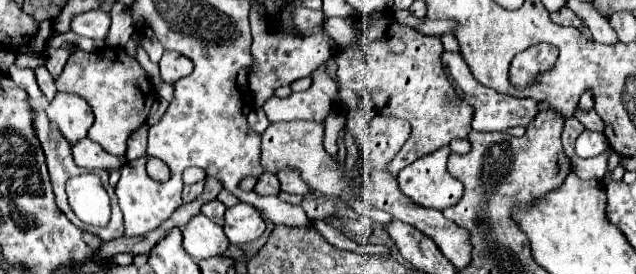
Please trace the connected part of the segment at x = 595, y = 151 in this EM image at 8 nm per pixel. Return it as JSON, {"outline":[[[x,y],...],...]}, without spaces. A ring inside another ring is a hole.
{"outline":[[[584,130],[576,140],[576,154],[578,156],[598,156],[608,148],[610,148],[610,144],[608,144],[606,136],[592,132],[592,130]]]}

